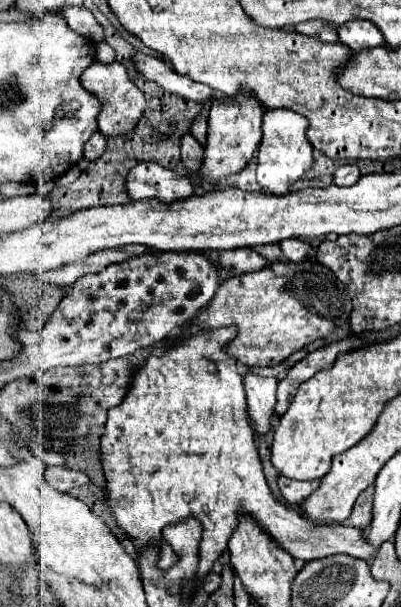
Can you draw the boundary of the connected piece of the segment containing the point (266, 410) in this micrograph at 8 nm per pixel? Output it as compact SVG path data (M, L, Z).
M246 375L246 399L248 399L248 415L252 419L254 431L258 435L266 435L272 427L272 417L276 415L276 385L278 381L272 377L256 377Z

